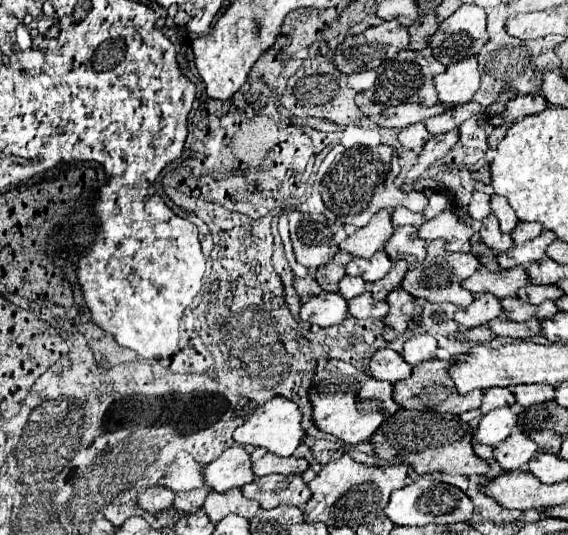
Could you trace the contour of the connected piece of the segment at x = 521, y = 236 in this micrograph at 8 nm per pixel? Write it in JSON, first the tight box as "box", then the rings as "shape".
{"box":[511,223,543,245],"shape":[[[517,223],[517,227],[511,231],[511,239],[515,245],[521,245],[521,243],[541,235],[541,231],[543,231],[541,223]]]}

